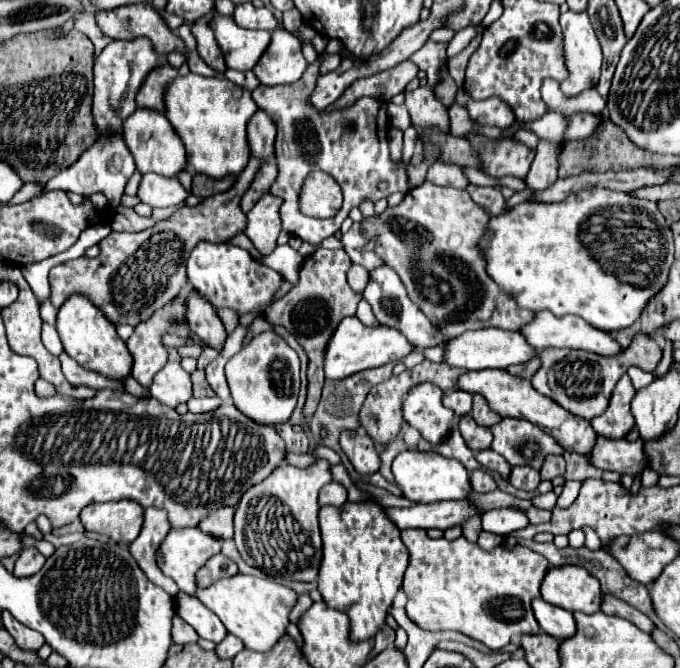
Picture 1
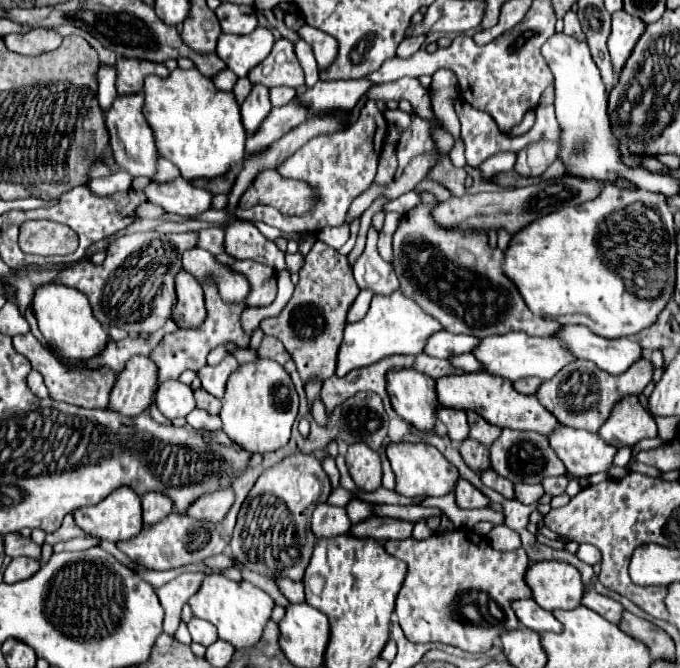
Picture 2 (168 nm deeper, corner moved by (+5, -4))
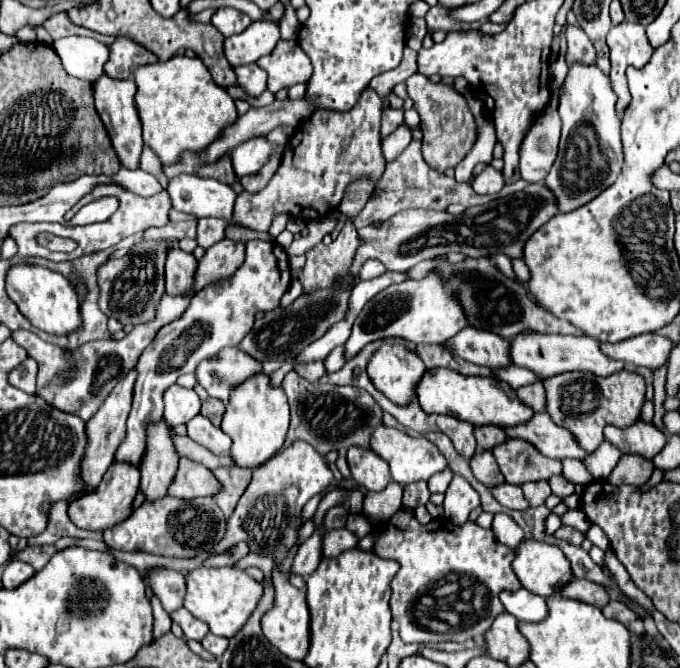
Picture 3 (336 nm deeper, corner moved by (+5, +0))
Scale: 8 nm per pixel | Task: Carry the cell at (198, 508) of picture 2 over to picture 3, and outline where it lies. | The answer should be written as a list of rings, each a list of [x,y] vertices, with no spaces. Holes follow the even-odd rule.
[[[181,457],[179,471],[169,489],[169,495],[191,501],[197,497],[215,497],[217,493],[221,493],[221,489],[223,489],[223,485],[213,475],[213,471],[209,471],[201,463]]]

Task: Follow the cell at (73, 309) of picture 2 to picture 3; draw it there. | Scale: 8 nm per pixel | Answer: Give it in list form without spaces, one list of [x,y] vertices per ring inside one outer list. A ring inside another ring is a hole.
[[[15,265],[7,273],[7,293],[19,307],[19,311],[31,321],[33,327],[49,335],[71,335],[83,325],[79,295],[69,279],[61,273],[35,265]]]

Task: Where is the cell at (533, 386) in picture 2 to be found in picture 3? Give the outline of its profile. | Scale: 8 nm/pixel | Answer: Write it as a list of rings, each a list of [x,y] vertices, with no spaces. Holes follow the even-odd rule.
[[[535,381],[531,385],[525,385],[525,387],[517,389],[517,395],[525,405],[533,407],[535,411],[543,411],[545,409],[545,389],[543,389],[541,381]]]

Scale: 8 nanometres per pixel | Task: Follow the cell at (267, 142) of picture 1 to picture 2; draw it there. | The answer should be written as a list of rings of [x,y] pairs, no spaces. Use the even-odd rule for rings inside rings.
[[[255,83],[251,87],[251,93],[247,95],[247,99],[241,105],[241,119],[247,129],[247,135],[253,135],[259,129],[259,125],[269,115],[269,111],[271,111],[269,89],[265,85]]]

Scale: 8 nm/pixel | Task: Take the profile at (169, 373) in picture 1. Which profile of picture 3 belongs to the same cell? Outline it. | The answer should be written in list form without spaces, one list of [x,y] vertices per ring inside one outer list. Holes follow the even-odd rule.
[[[177,383],[165,391],[163,401],[165,401],[165,415],[163,417],[171,427],[191,421],[201,409],[199,395],[193,389],[185,389]]]

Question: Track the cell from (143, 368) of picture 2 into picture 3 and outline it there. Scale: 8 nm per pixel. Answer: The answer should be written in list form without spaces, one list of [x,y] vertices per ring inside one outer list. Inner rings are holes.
[[[131,369],[125,379],[121,379],[115,389],[111,391],[111,395],[103,401],[103,405],[99,407],[99,411],[87,421],[87,429],[89,429],[89,449],[85,449],[85,459],[83,459],[83,481],[89,485],[89,489],[97,489],[101,477],[105,475],[105,471],[109,469],[109,465],[113,463],[113,453],[117,449],[117,445],[125,439],[127,435],[127,417],[133,405],[133,387],[137,381],[137,369]]]

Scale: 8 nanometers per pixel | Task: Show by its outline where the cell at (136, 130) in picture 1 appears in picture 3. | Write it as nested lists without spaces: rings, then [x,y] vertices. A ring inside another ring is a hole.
[[[103,75],[101,81],[93,85],[95,91],[95,107],[99,111],[99,117],[111,137],[113,149],[121,161],[123,167],[127,169],[139,169],[139,159],[143,151],[143,129],[139,121],[139,113],[135,109],[135,81],[113,81],[111,77]]]

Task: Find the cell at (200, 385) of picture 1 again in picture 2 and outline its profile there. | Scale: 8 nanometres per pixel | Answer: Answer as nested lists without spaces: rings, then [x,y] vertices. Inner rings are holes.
[[[205,389],[195,391],[195,401],[197,401],[199,409],[205,409],[211,415],[219,415],[219,411],[221,411],[221,401],[217,397],[209,395]]]

